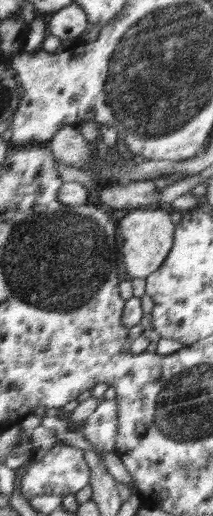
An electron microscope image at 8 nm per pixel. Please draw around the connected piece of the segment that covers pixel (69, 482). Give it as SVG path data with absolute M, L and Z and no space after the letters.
M65 443L55 444L41 460L29 463L29 467L21 476L19 492L27 500L35 498L35 496L57 495L63 497L76 494L77 492L83 492L83 488L87 488L87 484L91 484L92 474L90 465L85 460L83 448L77 448Z

